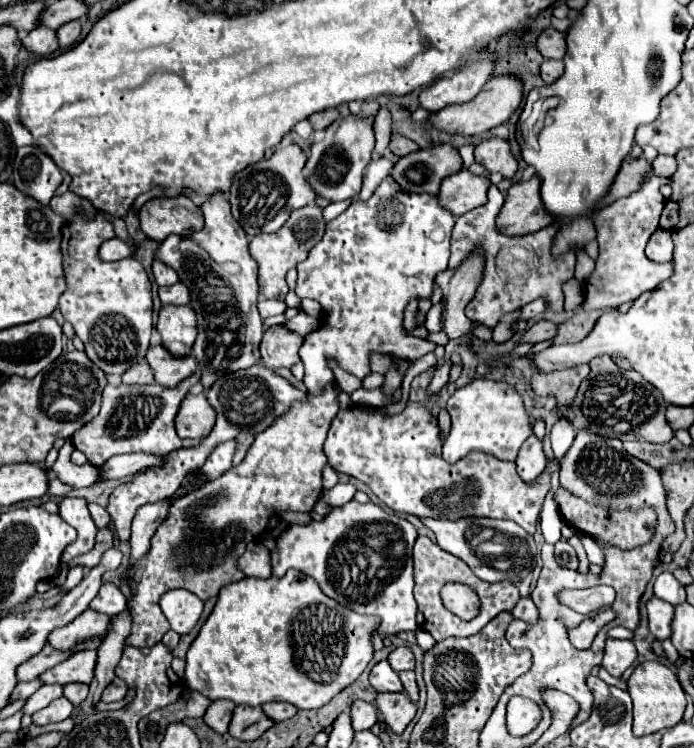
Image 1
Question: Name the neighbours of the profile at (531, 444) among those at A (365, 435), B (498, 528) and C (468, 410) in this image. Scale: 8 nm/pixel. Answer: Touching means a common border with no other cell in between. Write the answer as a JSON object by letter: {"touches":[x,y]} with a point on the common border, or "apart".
{"A":{"touches":[526,480]},"B":"apart","C":{"touches":[521,446]}}

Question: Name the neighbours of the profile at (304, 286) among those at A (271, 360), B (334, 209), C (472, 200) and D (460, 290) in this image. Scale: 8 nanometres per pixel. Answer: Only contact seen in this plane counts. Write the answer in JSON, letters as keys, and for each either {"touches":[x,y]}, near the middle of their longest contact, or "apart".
{"A":{"touches":[299,349]},"B":{"touches":[341,212]},"C":{"touches":[443,207]},"D":{"touches":[439,272]}}

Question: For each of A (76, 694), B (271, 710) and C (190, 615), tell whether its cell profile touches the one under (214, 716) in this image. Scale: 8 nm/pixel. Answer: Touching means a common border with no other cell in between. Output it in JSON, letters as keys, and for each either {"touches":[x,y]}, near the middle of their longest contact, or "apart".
{"A":"apart","B":"apart","C":"apart"}

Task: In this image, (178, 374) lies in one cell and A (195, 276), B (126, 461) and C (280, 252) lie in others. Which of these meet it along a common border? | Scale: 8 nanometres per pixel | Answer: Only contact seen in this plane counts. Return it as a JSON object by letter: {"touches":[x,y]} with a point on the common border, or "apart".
{"A":{"touches":[195,361]},"B":"apart","C":"apart"}

